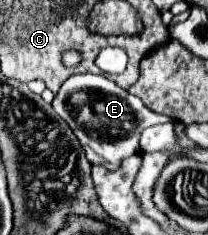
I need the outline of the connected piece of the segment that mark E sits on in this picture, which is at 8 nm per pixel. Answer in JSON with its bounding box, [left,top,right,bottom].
[52,73,170,171]

